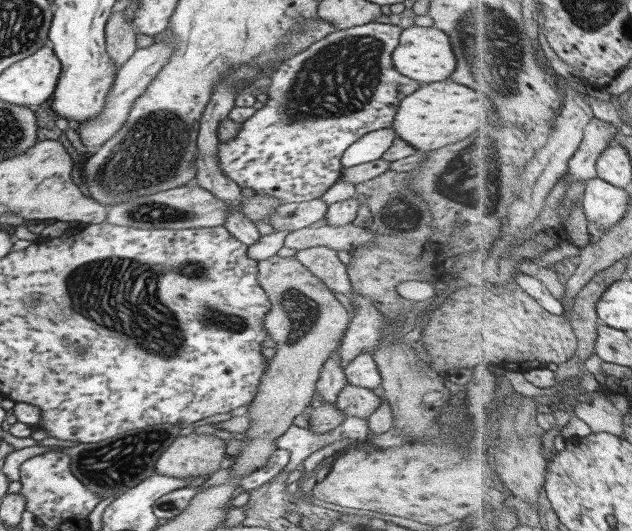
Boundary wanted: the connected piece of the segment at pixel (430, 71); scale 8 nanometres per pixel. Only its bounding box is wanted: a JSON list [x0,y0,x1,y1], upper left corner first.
[391,25,455,82]

